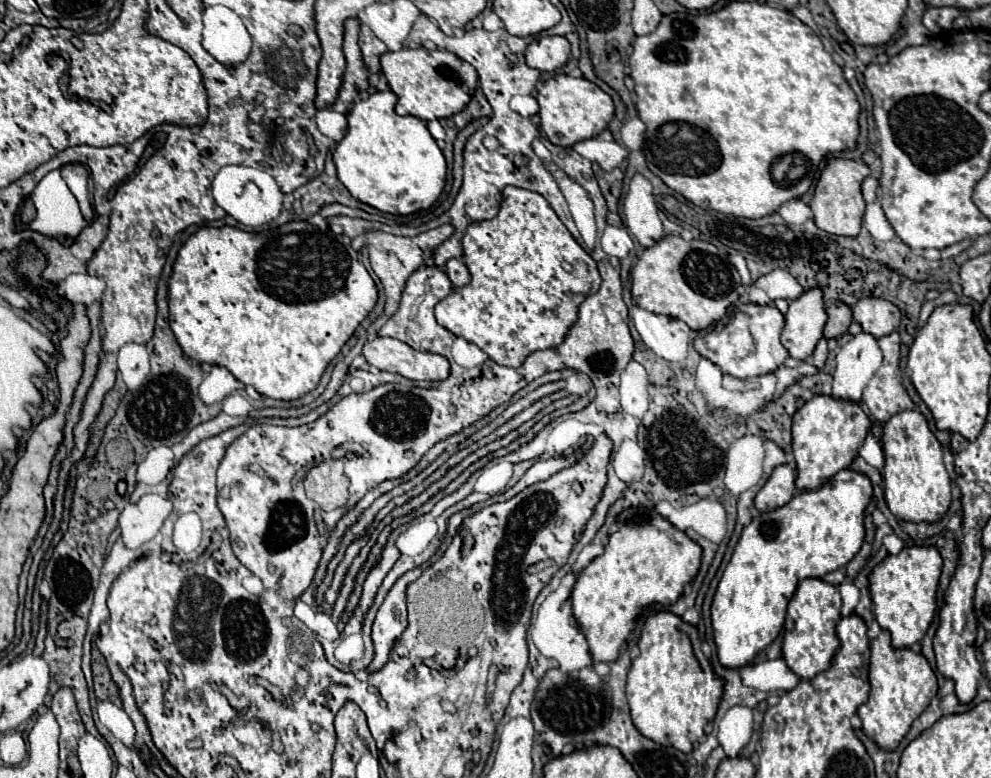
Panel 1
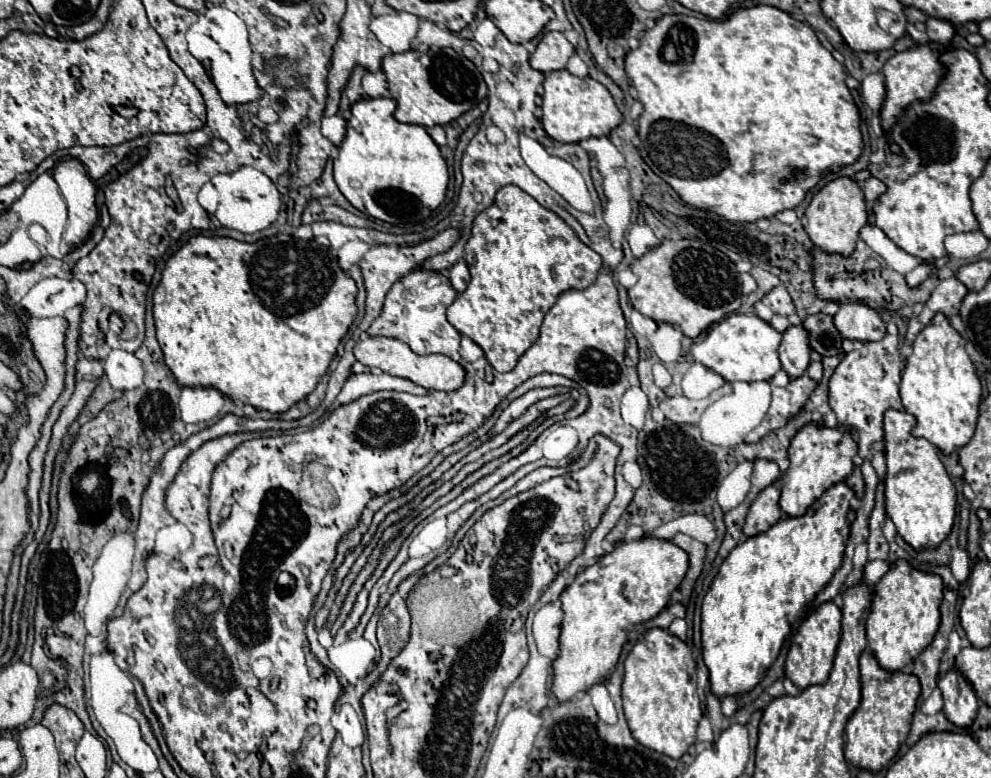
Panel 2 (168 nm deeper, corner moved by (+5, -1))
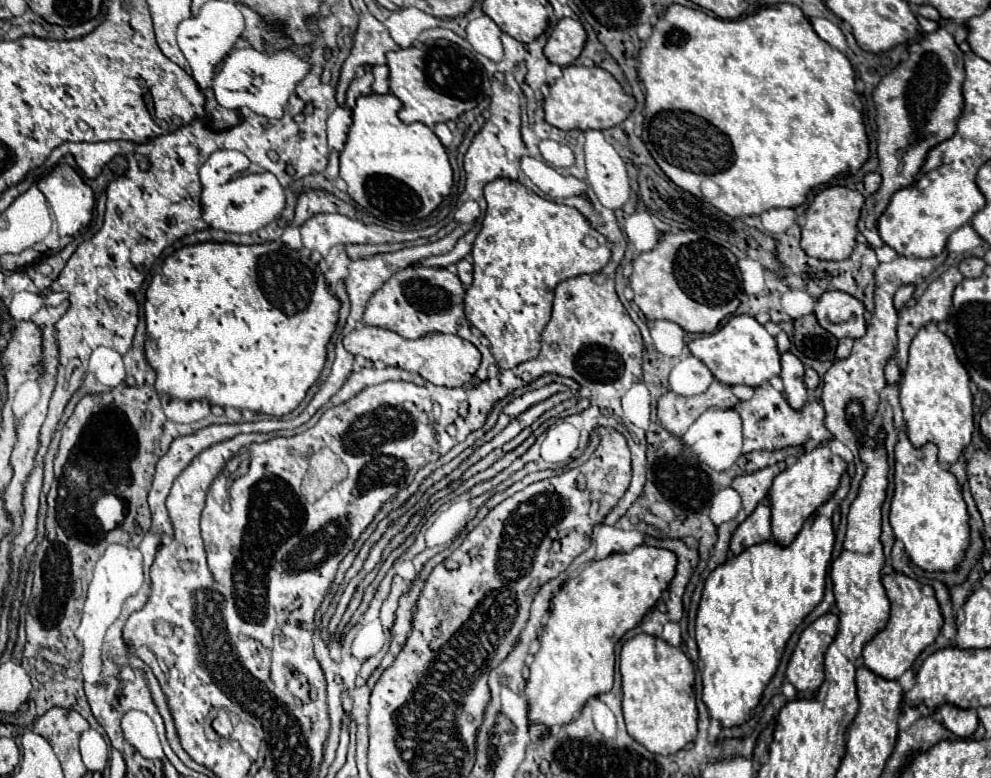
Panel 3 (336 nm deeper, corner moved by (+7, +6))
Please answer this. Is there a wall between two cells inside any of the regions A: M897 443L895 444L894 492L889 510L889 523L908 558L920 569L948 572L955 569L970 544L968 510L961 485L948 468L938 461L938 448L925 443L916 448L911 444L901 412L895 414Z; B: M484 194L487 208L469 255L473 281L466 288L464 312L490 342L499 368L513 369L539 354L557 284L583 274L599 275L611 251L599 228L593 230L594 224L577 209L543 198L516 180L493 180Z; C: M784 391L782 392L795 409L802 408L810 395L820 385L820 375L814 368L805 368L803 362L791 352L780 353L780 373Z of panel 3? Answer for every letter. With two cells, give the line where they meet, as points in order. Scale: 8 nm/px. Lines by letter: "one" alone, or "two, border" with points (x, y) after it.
A: one
B: one
C: two, border (805, 368), (803, 380), (809, 395)

